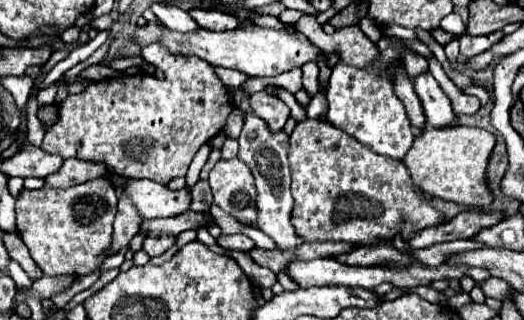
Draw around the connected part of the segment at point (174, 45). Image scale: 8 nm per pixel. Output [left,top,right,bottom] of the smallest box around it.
[135,24,323,76]

